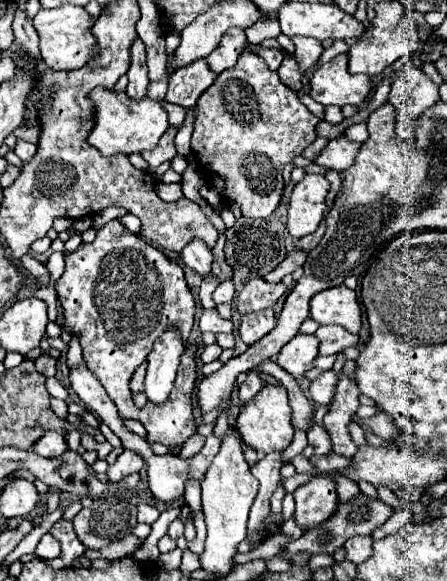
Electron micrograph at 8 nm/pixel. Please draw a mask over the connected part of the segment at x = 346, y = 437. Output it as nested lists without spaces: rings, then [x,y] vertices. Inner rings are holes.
[[[338,372],[338,384],[336,384],[336,394],[334,394],[334,404],[330,412],[324,416],[324,428],[332,440],[332,450],[336,454],[341,454],[348,458],[357,452],[357,446],[353,442],[348,422],[352,414],[358,408],[358,396],[360,390],[354,380],[350,380],[344,372]]]

